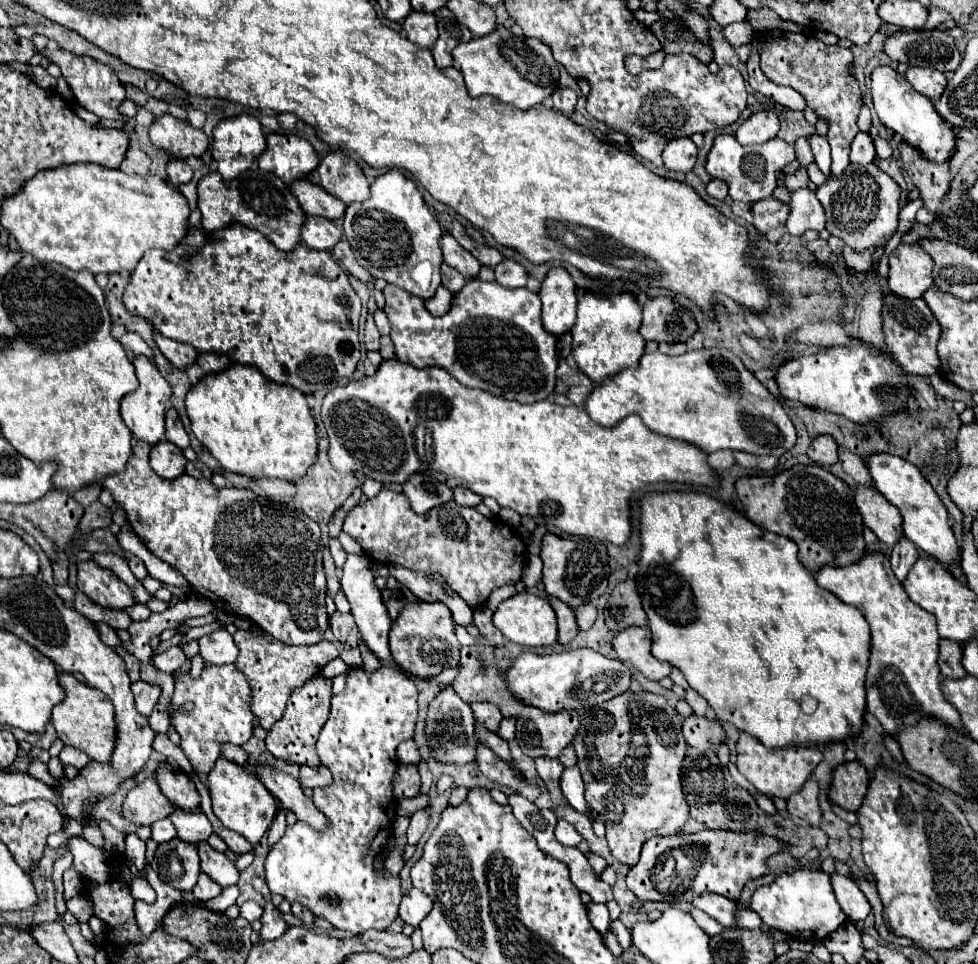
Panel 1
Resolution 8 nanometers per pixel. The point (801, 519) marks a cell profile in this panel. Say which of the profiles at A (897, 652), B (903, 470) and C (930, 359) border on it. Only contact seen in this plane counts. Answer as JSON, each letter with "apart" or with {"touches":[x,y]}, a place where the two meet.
{"A":{"touches":[839,565]},"B":"apart","C":"apart"}

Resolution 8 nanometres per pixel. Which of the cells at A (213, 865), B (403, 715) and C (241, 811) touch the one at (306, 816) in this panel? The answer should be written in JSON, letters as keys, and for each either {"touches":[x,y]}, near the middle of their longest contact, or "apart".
{"A":"apart","B":{"touches":[321,813]},"C":{"touches":[268,789]}}

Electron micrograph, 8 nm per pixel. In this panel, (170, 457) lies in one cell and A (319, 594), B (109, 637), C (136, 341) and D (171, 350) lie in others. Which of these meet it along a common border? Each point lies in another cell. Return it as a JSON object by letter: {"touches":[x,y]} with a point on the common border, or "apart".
{"A":{"touches":[159,473]},"B":"apart","C":"apart","D":"apart"}

